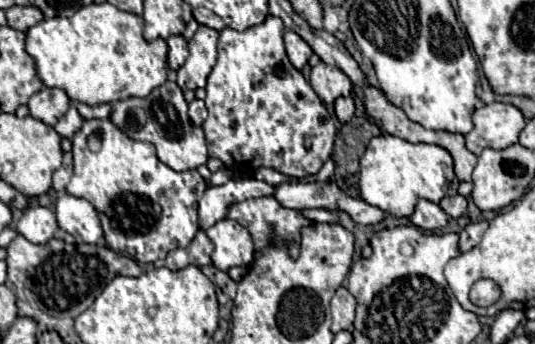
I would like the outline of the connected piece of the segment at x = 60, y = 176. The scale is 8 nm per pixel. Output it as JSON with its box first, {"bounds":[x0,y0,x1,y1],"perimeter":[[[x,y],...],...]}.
{"bounds":[53,152,73,192],"perimeter":[[[65,152],[63,154],[63,164],[61,168],[53,174],[53,188],[57,192],[65,190],[65,186],[69,184],[69,178],[73,176],[73,158],[71,158],[71,152]]]}

